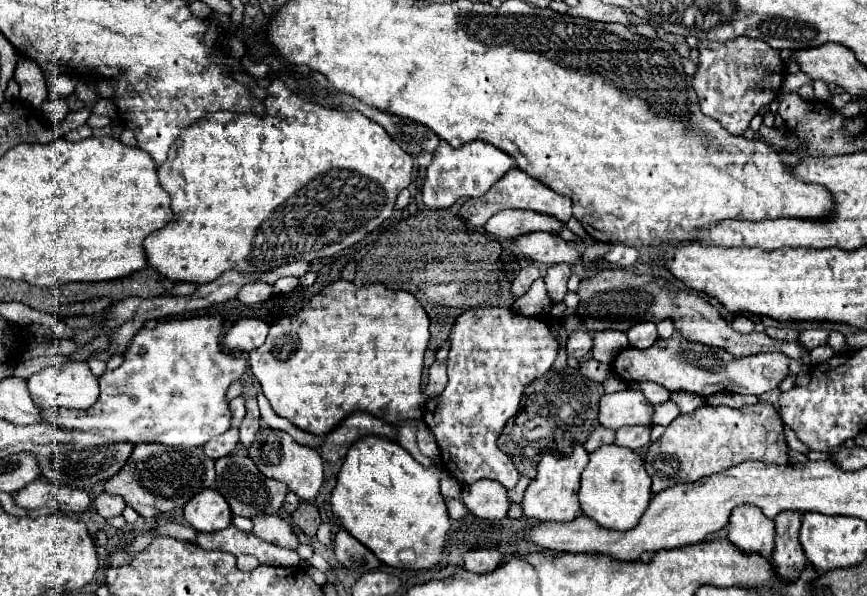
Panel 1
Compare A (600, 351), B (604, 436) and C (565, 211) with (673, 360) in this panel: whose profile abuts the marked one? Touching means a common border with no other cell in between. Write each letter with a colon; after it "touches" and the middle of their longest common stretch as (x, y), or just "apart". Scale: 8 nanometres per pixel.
A: touches (618, 354)
B: apart
C: apart

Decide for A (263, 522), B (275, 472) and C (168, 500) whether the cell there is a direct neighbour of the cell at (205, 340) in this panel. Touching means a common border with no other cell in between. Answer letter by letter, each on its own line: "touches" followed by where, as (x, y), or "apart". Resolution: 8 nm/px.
A: apart
B: apart
C: touches (167, 445)

